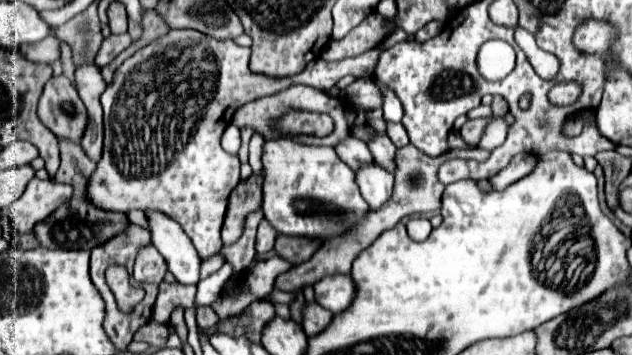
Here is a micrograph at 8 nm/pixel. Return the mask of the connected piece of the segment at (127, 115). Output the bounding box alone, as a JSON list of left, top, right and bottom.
[86,29,384,259]

